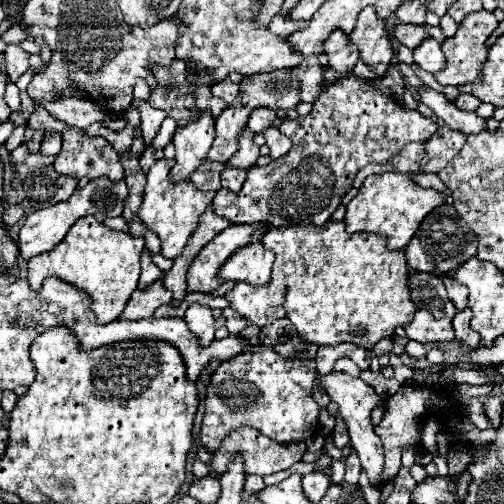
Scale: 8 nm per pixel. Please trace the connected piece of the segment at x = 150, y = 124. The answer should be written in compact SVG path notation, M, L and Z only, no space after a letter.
M140 102L136 104L138 110L140 110L140 118L142 118L142 138L146 142L146 146L152 142L152 138L156 136L162 120L166 118L166 114L162 114L162 110L156 110L152 108L150 104L146 102Z

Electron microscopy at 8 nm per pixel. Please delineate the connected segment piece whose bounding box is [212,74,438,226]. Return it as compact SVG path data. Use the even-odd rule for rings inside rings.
M354 74L336 80L336 84L326 84L322 94L312 106L312 112L298 118L286 118L278 126L282 134L288 134L292 140L292 148L286 156L272 160L268 166L252 166L248 170L246 182L238 194L232 194L226 188L220 188L214 196L214 214L228 218L232 224L252 224L252 222L266 222L270 226L290 226L290 224L314 224L322 226L330 220L332 212L340 206L340 196L352 188L352 180L360 168L366 164L388 164L402 148L410 142L424 144L434 132L436 122L422 116L418 110L404 108L396 98L386 96Z

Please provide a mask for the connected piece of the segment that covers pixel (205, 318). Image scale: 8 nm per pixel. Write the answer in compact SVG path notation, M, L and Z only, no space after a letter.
M190 304L184 316L190 332L198 336L200 344L210 344L214 340L214 316L210 306L202 304Z

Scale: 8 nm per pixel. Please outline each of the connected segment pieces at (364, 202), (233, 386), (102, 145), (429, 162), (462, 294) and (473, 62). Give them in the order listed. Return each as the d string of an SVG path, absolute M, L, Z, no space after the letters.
M386 172L386 174L372 174L364 180L358 194L346 206L346 232L374 232L382 234L388 240L388 250L404 250L414 232L420 226L420 220L432 212L438 204L444 202L444 196L436 190L422 188L414 184L408 174L402 172Z
M254 346L252 352L244 352L232 360L222 362L216 372L210 376L208 388L206 388L206 408L200 428L200 442L210 450L218 450L224 442L224 438L240 428L240 426L252 426L270 440L278 444L292 444L292 442L304 442L306 438L316 434L318 426L318 404L312 398L312 382L314 382L316 364L314 360L290 360L282 358L278 352L274 352L268 346Z
M68 124L64 126L64 132L62 132L62 150L56 156L52 166L58 174L74 176L74 178L88 176L90 180L94 180L94 178L106 176L112 182L124 180L124 168L120 162L120 154L116 154L116 150L110 146L110 142L102 136L88 136L84 130L68 126Z
M440 126L438 132L424 144L426 146L426 162L422 164L424 172L440 172L448 166L448 162L460 152L466 134L454 132L446 126Z
M452 278L446 280L446 290L448 290L448 298L452 300L452 304L456 306L458 312L462 312L466 308L466 298L468 298L468 292L466 292L466 286L454 282Z
M488 10L474 12L466 20L462 20L462 24L458 26L456 36L442 42L442 52L446 56L446 66L440 72L434 72L434 78L440 84L466 84L466 82L474 82L478 78L478 74L480 74L480 68L482 68L484 60L486 60L486 52L488 50L484 48L484 42L494 32L496 26L498 26L498 20Z

